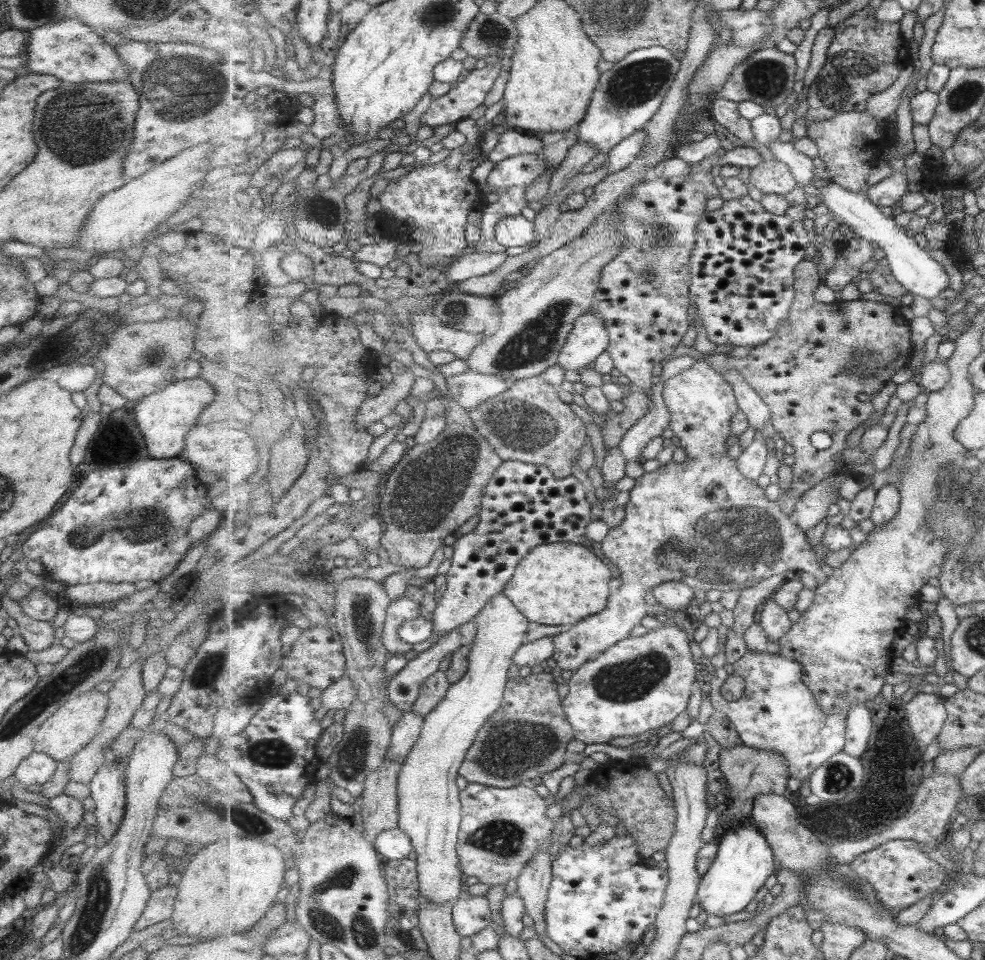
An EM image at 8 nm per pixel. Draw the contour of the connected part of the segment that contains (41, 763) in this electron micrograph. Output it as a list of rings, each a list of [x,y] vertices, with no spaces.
[[[33,751],[17,765],[13,777],[20,786],[40,786],[49,780],[57,763],[47,754]]]

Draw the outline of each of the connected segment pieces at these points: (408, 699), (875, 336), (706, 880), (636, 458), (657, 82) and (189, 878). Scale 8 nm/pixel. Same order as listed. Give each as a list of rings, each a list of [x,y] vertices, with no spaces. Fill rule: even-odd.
[[[458,630],[451,631],[414,659],[405,662],[404,669],[388,684],[387,696],[391,703],[397,704],[401,710],[411,711],[426,680],[441,670],[440,662],[446,656],[452,656],[463,644],[465,641]]]
[[[808,258],[803,262],[800,262],[796,268],[796,301],[793,303],[790,315],[782,321],[776,335],[771,338],[771,340],[768,340],[766,344],[753,348],[749,355],[745,358],[733,358],[727,353],[710,354],[705,356],[707,357],[708,362],[710,362],[710,365],[713,367],[713,370],[719,370],[724,376],[730,372],[730,370],[738,370],[738,372],[743,375],[743,378],[748,382],[748,385],[755,389],[755,392],[757,392],[757,394],[771,409],[772,426],[775,428],[775,432],[777,432],[787,444],[790,444],[795,448],[795,453],[793,455],[795,463],[791,466],[794,470],[792,490],[782,491],[781,495],[777,498],[777,502],[781,505],[781,508],[793,518],[796,504],[799,502],[799,499],[816,484],[819,484],[822,480],[825,480],[828,476],[830,476],[830,474],[834,473],[834,470],[836,470],[835,466],[838,465],[838,460],[840,460],[840,456],[846,448],[845,440],[847,440],[847,436],[849,436],[853,430],[857,430],[857,428],[859,428],[859,424],[862,423],[861,412],[859,412],[859,410],[855,410],[855,408],[859,408],[859,404],[861,404],[861,402],[859,402],[861,394],[867,394],[867,400],[863,400],[863,402],[869,402],[869,404],[871,404],[871,400],[869,400],[869,398],[873,398],[875,394],[879,394],[879,392],[887,386],[887,382],[891,382],[891,380],[893,380],[893,376],[895,376],[899,370],[903,370],[905,366],[908,366],[909,360],[911,360],[911,357],[914,355],[913,333],[912,328],[910,327],[911,322],[905,319],[901,311],[899,311],[900,305],[894,306],[889,302],[877,302],[863,299],[856,299],[852,301],[837,300],[831,304],[819,302],[815,298],[815,291],[821,283],[820,278],[821,274],[819,274],[819,270],[817,270],[815,262],[812,262]],[[819,431],[827,432],[831,436],[833,443],[828,449],[818,450],[815,446],[813,446],[813,444],[811,444],[811,436],[813,436],[815,432]]]
[[[742,823],[735,829],[727,831],[719,841],[719,850],[709,872],[702,877],[697,899],[701,910],[709,916],[725,916],[745,910],[757,892],[763,888],[769,876],[777,872],[775,868],[776,853],[755,824]]]
[[[658,383],[652,390],[653,408],[628,433],[618,446],[629,462],[641,462],[643,451],[649,441],[657,438],[662,430],[670,426],[671,415],[664,401],[663,384]]]
[[[651,46],[633,51],[625,60],[615,63],[611,70],[602,74],[600,82],[597,83],[597,90],[593,92],[592,102],[589,104],[589,112],[585,114],[585,120],[577,126],[578,142],[591,143],[597,149],[597,153],[607,153],[609,156],[622,141],[638,131],[646,129],[647,125],[656,117],[681,68],[682,60],[677,59],[677,56],[664,46]]]
[[[221,838],[205,845],[188,860],[176,885],[177,894],[170,916],[177,935],[211,938],[251,930],[273,908],[279,890],[285,886],[287,858],[271,843],[257,839]]]

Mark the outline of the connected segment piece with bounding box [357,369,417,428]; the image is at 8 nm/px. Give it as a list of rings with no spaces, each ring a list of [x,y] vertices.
[[[408,369],[405,374],[393,376],[390,384],[374,397],[369,397],[360,406],[360,413],[357,414],[358,427],[367,427],[372,422],[379,422],[381,418],[389,416],[395,412],[401,400],[406,400],[413,386],[415,386],[417,377]]]

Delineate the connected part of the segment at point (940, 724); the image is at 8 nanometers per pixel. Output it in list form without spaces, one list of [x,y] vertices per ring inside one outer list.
[[[917,694],[905,704],[906,719],[917,744],[917,756],[938,740],[948,719],[944,694]]]

